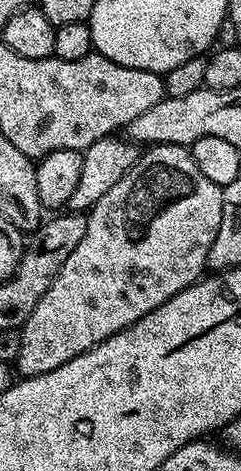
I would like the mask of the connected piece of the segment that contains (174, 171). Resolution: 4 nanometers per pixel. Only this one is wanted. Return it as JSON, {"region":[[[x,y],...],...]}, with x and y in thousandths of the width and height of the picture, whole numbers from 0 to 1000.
{"region":[[[643,306],[593,321],[498,386],[481,386],[481,395],[465,395],[465,403],[448,403],[448,412],[432,412],[432,420],[373,444],[332,522],[282,539],[282,556],[266,556],[216,607],[199,607],[199,624],[149,641],[149,658],[133,658],[116,684],[91,690],[71,796],[104,803],[266,777],[266,769],[581,684],[598,667],[631,667],[647,650],[697,641],[697,633],[747,624],[747,616],[842,592],[863,569],[863,531],[880,531],[896,488],[913,488],[921,401],[925,393],[830,369],[830,352],[813,352],[784,312]]]}

